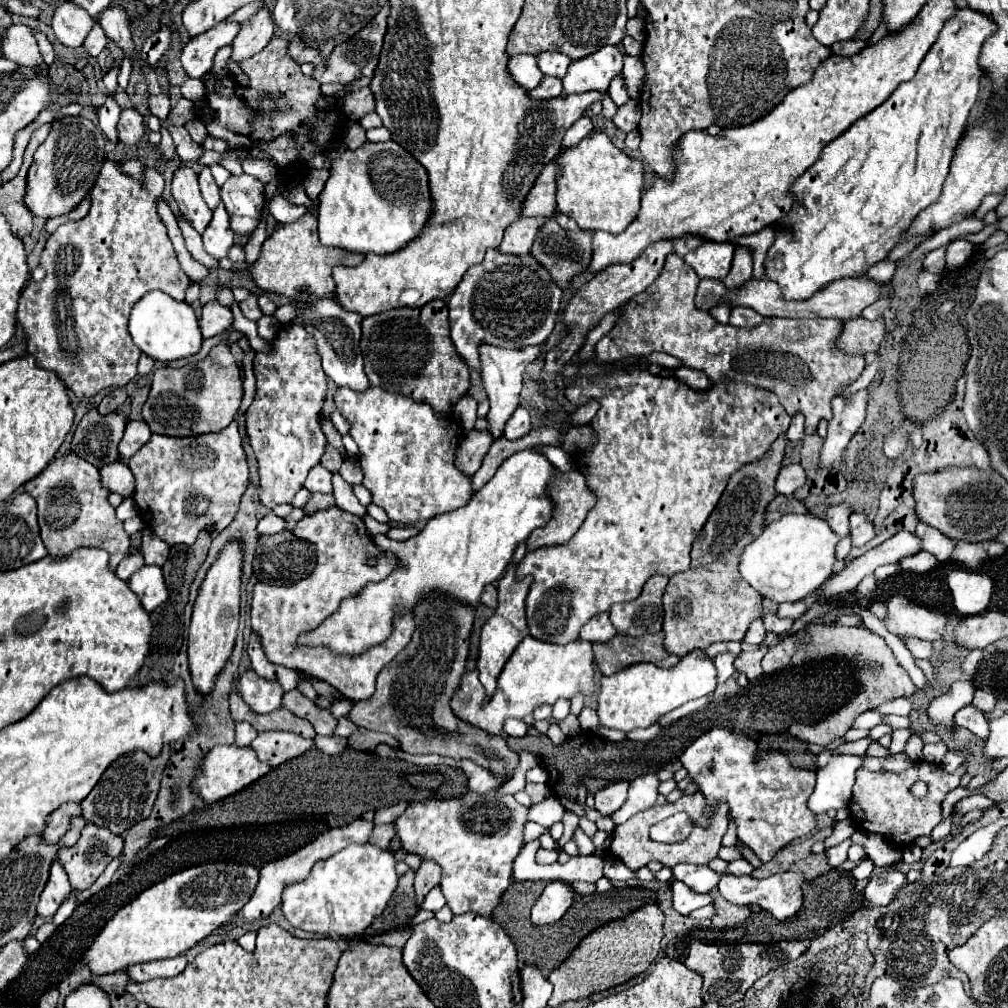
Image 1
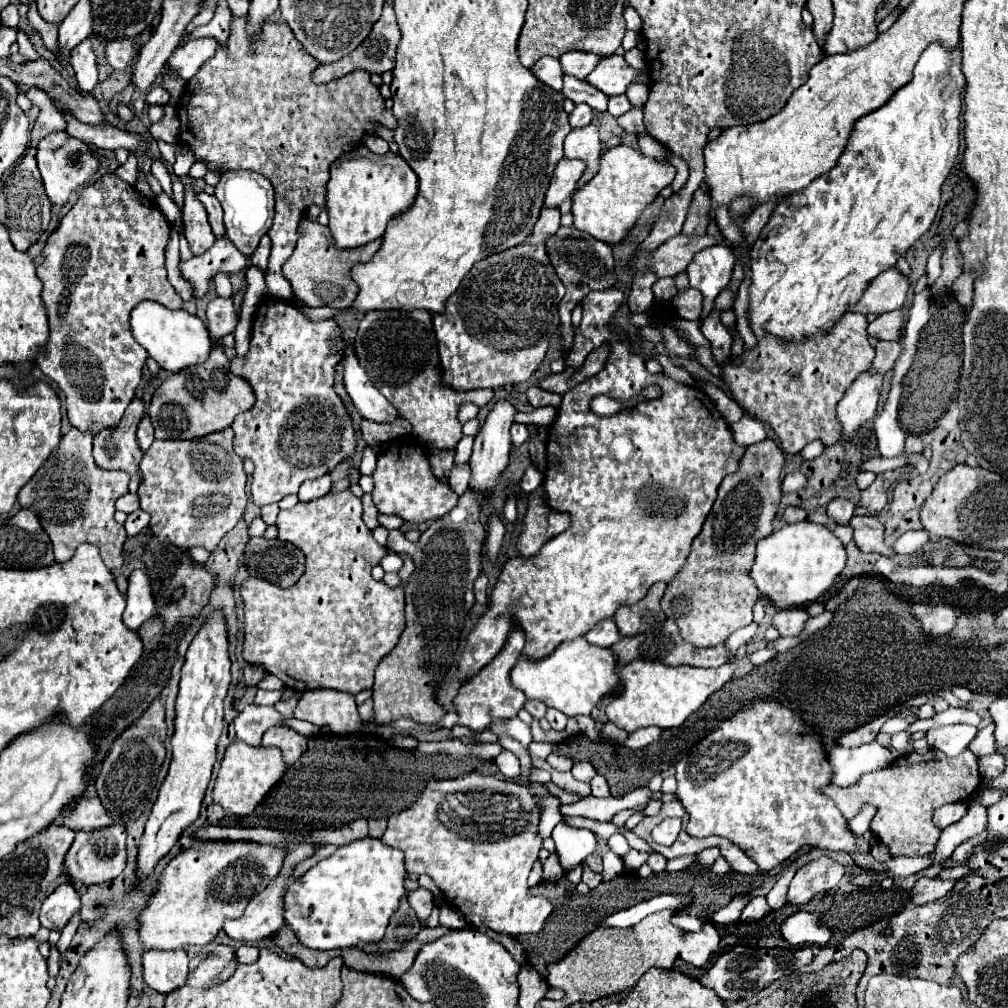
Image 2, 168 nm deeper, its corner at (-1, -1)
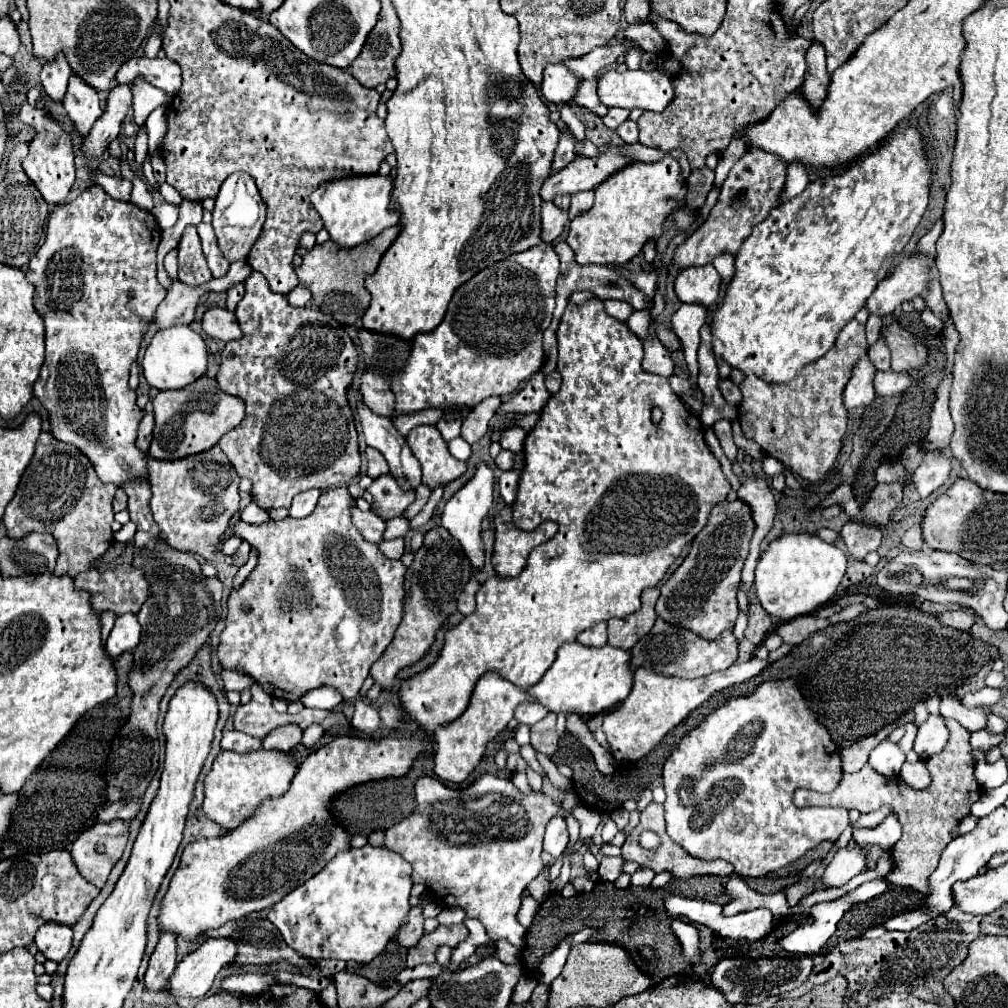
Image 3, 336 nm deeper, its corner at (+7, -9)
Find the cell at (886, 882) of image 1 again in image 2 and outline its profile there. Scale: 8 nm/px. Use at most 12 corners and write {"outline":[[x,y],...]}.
{"outline":[[921,877],[909,897],[915,905],[947,895],[955,881]]}

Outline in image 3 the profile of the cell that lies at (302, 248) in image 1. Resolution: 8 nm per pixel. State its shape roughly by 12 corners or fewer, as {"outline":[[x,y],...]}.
{"outline":[[401,227],[349,249],[309,252],[295,273],[315,307],[355,325],[371,303],[375,273]]}

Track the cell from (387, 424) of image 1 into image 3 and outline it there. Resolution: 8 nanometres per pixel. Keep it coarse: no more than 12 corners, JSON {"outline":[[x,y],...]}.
{"outline":[[391,475],[367,489],[383,521],[403,515],[413,491],[401,491]]}

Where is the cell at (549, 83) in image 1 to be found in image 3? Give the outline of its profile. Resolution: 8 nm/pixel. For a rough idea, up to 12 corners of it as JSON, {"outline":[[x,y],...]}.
{"outline":[[599,75],[583,81],[575,103],[603,117],[609,109],[597,95]]}

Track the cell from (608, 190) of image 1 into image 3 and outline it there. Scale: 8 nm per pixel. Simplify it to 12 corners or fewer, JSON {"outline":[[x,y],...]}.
{"outline":[[631,163],[595,189],[567,243],[623,265],[689,209],[679,163]]}

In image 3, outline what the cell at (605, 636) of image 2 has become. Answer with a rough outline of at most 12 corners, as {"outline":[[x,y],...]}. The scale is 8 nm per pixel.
{"outline":[[607,623],[585,629],[577,641],[589,647],[607,643]]}

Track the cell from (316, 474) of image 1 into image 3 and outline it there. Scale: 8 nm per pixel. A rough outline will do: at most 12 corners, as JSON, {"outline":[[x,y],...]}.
{"outline":[[321,491],[295,495],[289,513],[295,519],[313,513]]}

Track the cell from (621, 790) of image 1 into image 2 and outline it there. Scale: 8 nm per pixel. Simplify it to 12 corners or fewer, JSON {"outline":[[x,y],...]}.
{"outline":[[603,775],[591,779],[591,795],[611,797]]}

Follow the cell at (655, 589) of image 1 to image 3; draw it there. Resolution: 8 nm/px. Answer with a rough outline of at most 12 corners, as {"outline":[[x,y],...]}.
{"outline":[[659,589],[641,595],[641,609],[609,621],[609,643],[631,649],[657,619]]}

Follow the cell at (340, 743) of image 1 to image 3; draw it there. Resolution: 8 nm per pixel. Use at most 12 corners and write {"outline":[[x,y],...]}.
{"outline":[[235,729],[223,731],[221,749],[249,753],[261,747],[253,739]]}

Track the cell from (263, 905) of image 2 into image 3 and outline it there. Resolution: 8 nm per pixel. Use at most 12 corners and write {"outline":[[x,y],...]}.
{"outline":[[209,939],[185,955],[167,987],[173,997],[203,997],[237,949]]}

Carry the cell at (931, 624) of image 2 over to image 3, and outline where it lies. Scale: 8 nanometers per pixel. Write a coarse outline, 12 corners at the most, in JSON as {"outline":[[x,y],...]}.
{"outline":[[971,609],[939,615],[941,623],[969,631],[975,623]]}

